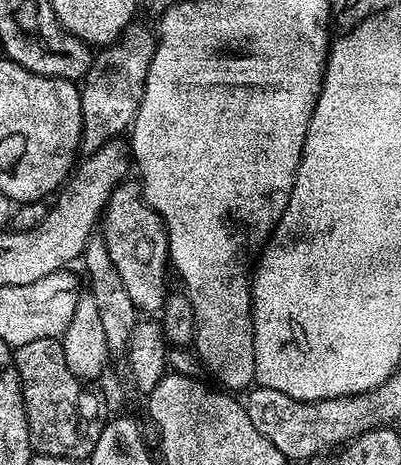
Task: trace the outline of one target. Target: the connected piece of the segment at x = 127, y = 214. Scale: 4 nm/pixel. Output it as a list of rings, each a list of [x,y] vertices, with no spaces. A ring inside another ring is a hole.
[[[124,180],[113,192],[107,209],[101,219],[101,236],[109,248],[109,257],[117,267],[117,273],[133,300],[135,309],[162,311],[169,293],[169,255],[167,252],[167,229],[156,212],[143,198],[138,181]]]

